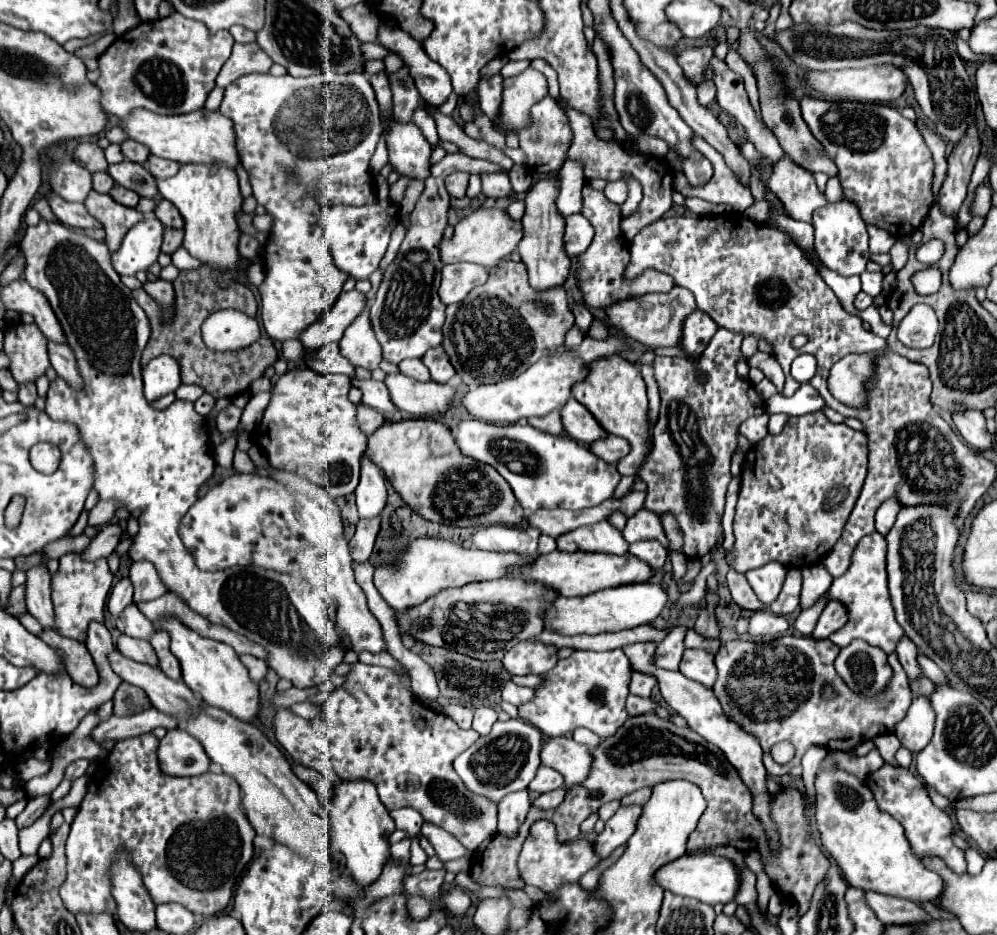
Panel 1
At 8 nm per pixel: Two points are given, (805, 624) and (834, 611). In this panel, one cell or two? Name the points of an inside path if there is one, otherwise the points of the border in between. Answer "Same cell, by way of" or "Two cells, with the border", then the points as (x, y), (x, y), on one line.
Two cells, with the border (812, 637), (813, 630), (817, 625), (819, 616), (821, 616), (823, 610), (825, 609), (825, 606), (827, 606), (830, 600)

